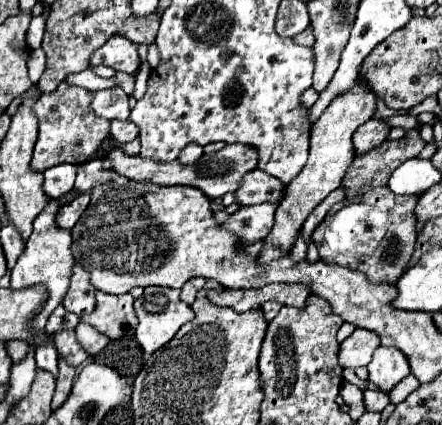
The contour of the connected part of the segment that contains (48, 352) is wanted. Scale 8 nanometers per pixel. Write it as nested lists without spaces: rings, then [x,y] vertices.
[[[48,338],[46,344],[36,348],[36,364],[38,364],[38,368],[48,370],[54,376],[58,376],[58,354],[56,354],[52,338]]]

